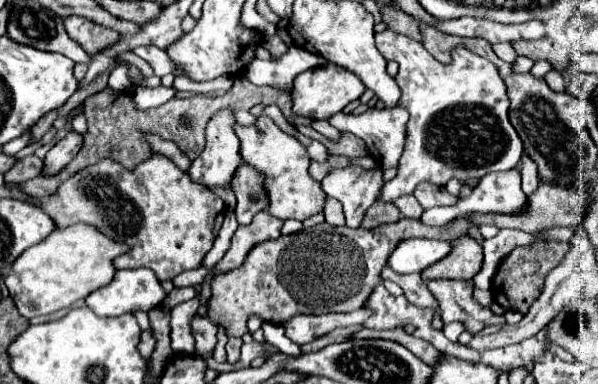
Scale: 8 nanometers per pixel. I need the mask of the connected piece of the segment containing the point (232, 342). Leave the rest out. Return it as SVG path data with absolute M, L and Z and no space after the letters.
M230 338L226 344L226 352L228 352L228 362L236 364L240 360L240 346L242 346L242 338Z

